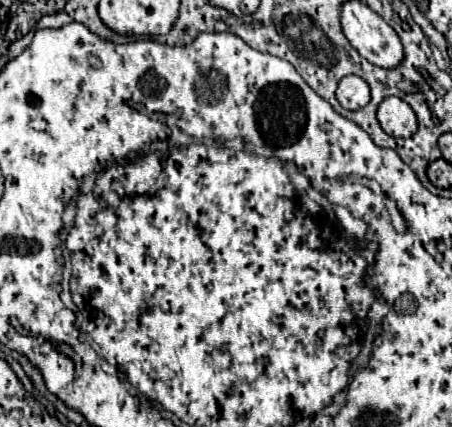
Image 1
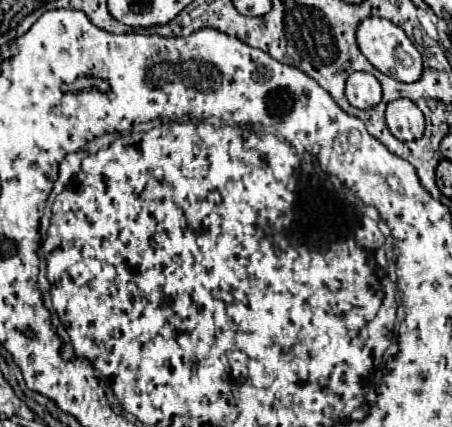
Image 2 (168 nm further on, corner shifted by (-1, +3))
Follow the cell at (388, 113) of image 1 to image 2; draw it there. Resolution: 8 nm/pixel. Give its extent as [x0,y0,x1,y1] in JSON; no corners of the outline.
[385,98,425,140]

